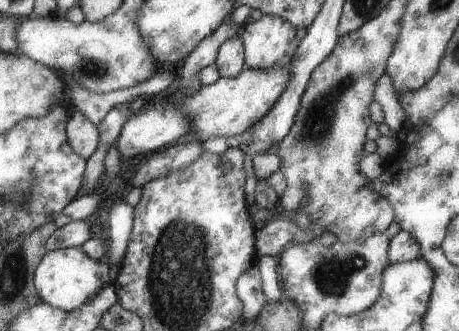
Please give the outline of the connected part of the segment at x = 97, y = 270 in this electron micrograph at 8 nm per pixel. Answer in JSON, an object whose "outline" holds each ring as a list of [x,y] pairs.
{"outline":[[[68,247],[45,253],[33,275],[33,283],[42,302],[58,310],[72,312],[89,303],[97,295],[104,286],[106,276],[108,276],[106,261],[90,258],[80,247]]]}

